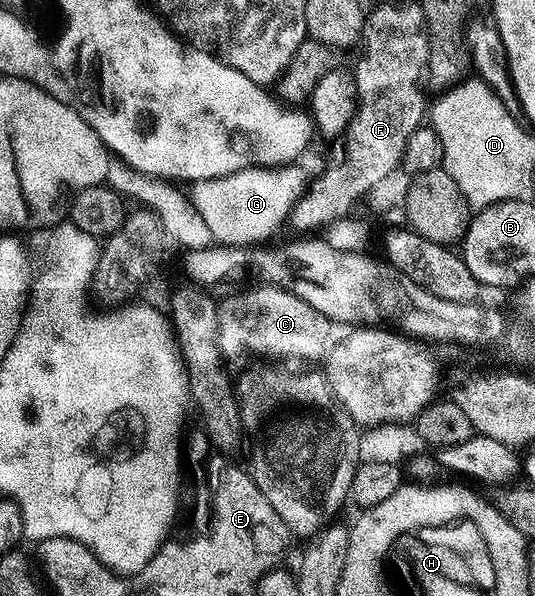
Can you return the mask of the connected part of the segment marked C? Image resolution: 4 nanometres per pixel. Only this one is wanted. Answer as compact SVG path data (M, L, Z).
M263 283L260 289L247 289L218 306L217 339L224 358L260 353L263 357L292 357L295 361L315 361L328 352L332 322L321 311L309 307L305 299L274 283Z

